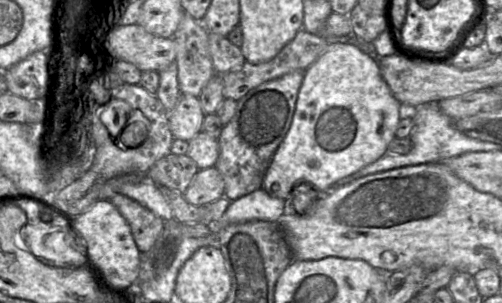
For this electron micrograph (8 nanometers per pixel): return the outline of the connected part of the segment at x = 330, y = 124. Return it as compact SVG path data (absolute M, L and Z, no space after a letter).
M349 41L329 42L327 50L305 71L292 124L272 157L261 189L283 200L298 184L330 191L344 178L388 153L403 111L404 106L383 79L375 56L367 54Z

